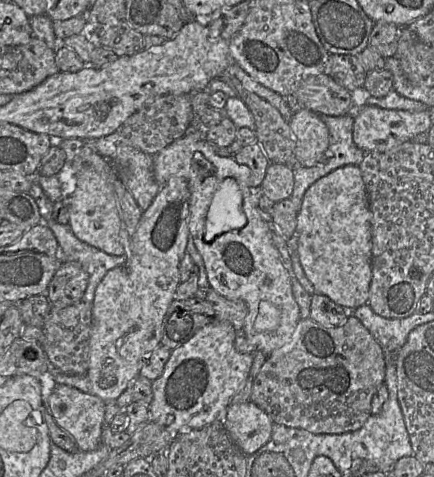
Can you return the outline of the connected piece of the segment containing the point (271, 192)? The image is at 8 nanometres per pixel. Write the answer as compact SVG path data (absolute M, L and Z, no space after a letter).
M270 162L260 185L262 193L273 203L289 199L294 187L294 172L286 164Z

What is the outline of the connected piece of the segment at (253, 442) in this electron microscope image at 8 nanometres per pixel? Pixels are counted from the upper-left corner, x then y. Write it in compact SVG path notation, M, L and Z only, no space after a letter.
M251 400L230 404L224 416L224 427L232 442L251 455L264 446L272 434L273 421Z

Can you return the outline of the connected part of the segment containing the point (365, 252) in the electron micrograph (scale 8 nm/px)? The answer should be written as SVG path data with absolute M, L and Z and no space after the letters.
M358 165L335 169L315 181L305 192L297 212L298 256L303 270L315 288L314 294L327 296L344 309L355 310L368 303L372 278L372 212Z

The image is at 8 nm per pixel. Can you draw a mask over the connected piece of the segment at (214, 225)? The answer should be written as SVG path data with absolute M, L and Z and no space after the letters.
M226 178L216 190L208 209L204 240L210 242L223 233L243 228L246 223L239 185L234 178Z

